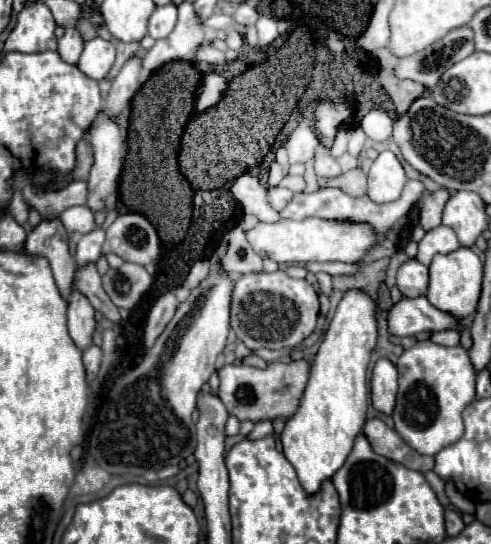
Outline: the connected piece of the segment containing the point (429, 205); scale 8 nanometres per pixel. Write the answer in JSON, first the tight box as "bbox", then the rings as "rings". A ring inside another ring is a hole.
{"bbox":[419,189,451,231],"rings":[[[439,189],[439,191],[433,191],[433,193],[425,195],[423,207],[421,207],[421,215],[419,215],[421,227],[425,231],[431,231],[431,229],[441,225],[441,211],[443,211],[445,203],[449,201],[449,197],[451,195],[449,195],[447,189]]]}

